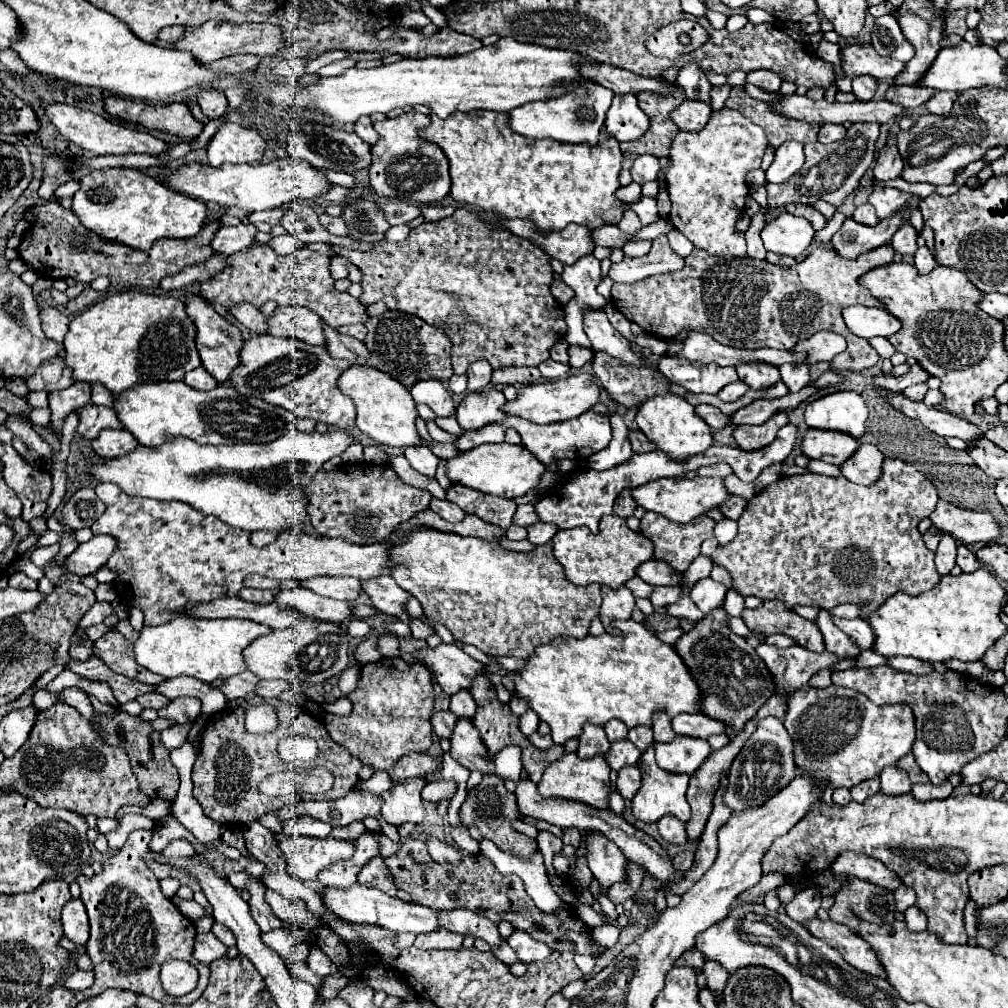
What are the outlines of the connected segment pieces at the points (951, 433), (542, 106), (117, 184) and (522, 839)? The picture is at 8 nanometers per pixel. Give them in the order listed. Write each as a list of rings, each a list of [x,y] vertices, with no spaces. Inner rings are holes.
[[[900,393],[890,395],[888,401],[890,401],[890,405],[902,409],[904,415],[918,419],[924,427],[928,427],[932,433],[936,433],[940,437],[958,437],[958,439],[966,441],[968,445],[972,445],[984,437],[984,431],[980,431],[980,427],[976,427],[970,421],[956,417],[948,411],[926,407],[924,403],[914,403]]]
[[[582,87],[576,95],[562,95],[558,99],[534,101],[522,107],[508,111],[508,125],[514,133],[534,139],[554,139],[560,143],[588,143],[590,147],[598,145],[598,133],[604,123],[604,115],[610,107],[614,93],[606,87]]]
[[[100,169],[80,179],[80,191],[74,193],[72,209],[84,227],[104,239],[126,243],[134,249],[150,249],[158,239],[188,239],[208,221],[208,207],[202,201],[182,197],[138,169]]]
[[[488,775],[482,777],[480,785],[474,787],[472,791],[468,791],[468,797],[466,801],[462,803],[460,807],[460,821],[470,827],[470,825],[476,825],[480,835],[494,841],[498,849],[502,851],[508,851],[510,855],[516,855],[520,859],[526,859],[530,855],[534,855],[538,851],[538,845],[536,845],[536,839],[530,839],[528,835],[516,831],[514,827],[506,827],[510,825],[512,821],[522,821],[522,815],[520,811],[516,809],[516,795],[514,793],[508,793],[506,787],[504,787],[504,781],[502,779],[490,779],[488,781]]]

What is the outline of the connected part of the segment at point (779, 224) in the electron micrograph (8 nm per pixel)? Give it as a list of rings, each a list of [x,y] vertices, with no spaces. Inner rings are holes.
[[[782,213],[766,223],[760,237],[764,241],[764,247],[772,253],[790,255],[798,259],[804,251],[810,249],[814,241],[816,229],[810,225],[808,219]]]

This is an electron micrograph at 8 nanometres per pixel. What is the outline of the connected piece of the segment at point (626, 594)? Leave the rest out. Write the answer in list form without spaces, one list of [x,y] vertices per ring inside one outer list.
[[[602,587],[602,607],[600,607],[600,619],[608,633],[616,635],[616,629],[612,627],[612,621],[616,619],[630,619],[634,611],[634,595],[628,587]]]

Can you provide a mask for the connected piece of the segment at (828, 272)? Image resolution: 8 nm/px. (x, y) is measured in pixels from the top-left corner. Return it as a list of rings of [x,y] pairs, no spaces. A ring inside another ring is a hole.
[[[880,245],[876,249],[870,249],[856,259],[844,259],[834,247],[816,247],[808,253],[808,257],[794,267],[778,267],[770,265],[768,261],[756,261],[750,257],[716,257],[708,255],[702,249],[694,249],[686,257],[686,267],[676,273],[664,273],[646,277],[632,285],[612,285],[612,305],[626,315],[630,321],[638,323],[646,333],[656,335],[660,339],[678,335],[684,327],[696,329],[702,333],[712,335],[716,341],[724,345],[734,347],[772,347],[772,349],[792,349],[798,341],[808,339],[810,335],[818,333],[820,329],[834,331],[842,335],[848,341],[848,347],[844,353],[840,353],[830,369],[832,371],[866,371],[874,367],[880,359],[876,349],[866,341],[856,337],[844,323],[842,309],[850,305],[866,305],[866,307],[880,307],[884,309],[884,303],[868,293],[866,287],[858,283],[858,279],[880,265],[886,265],[894,259],[892,245]]]

